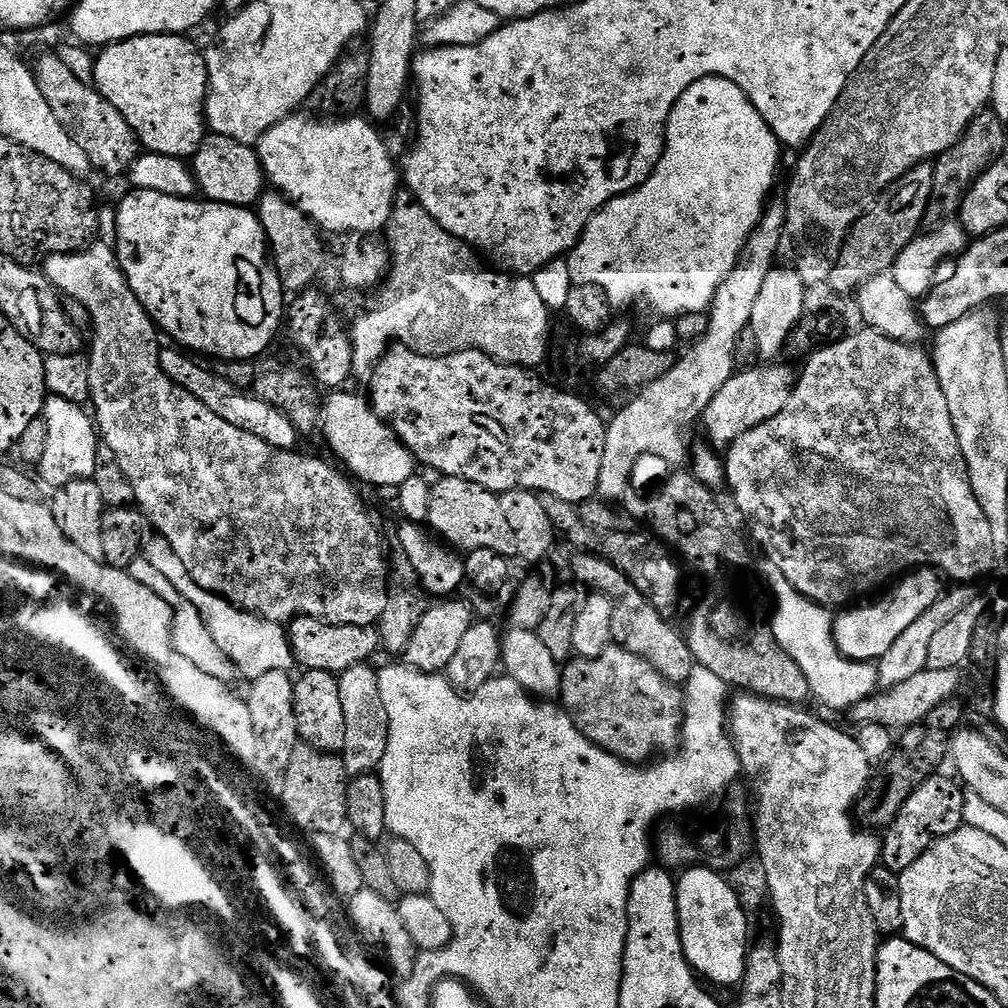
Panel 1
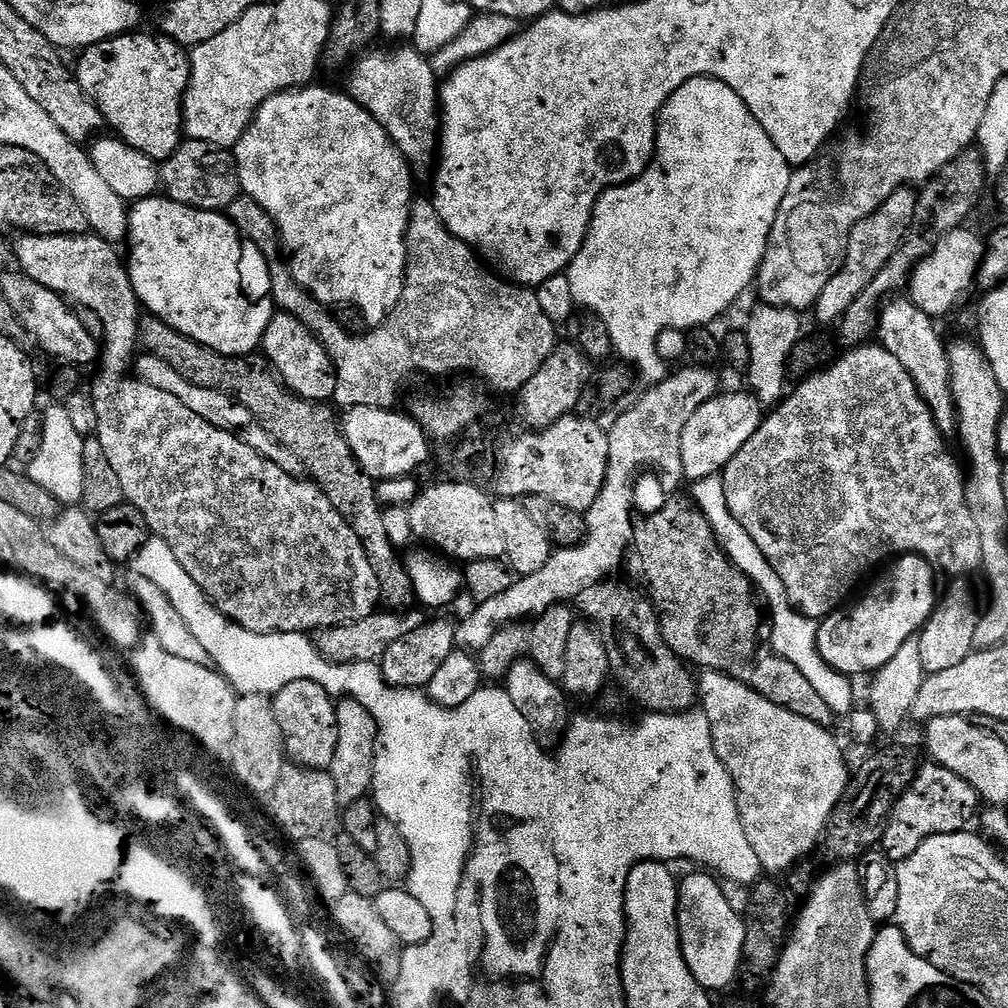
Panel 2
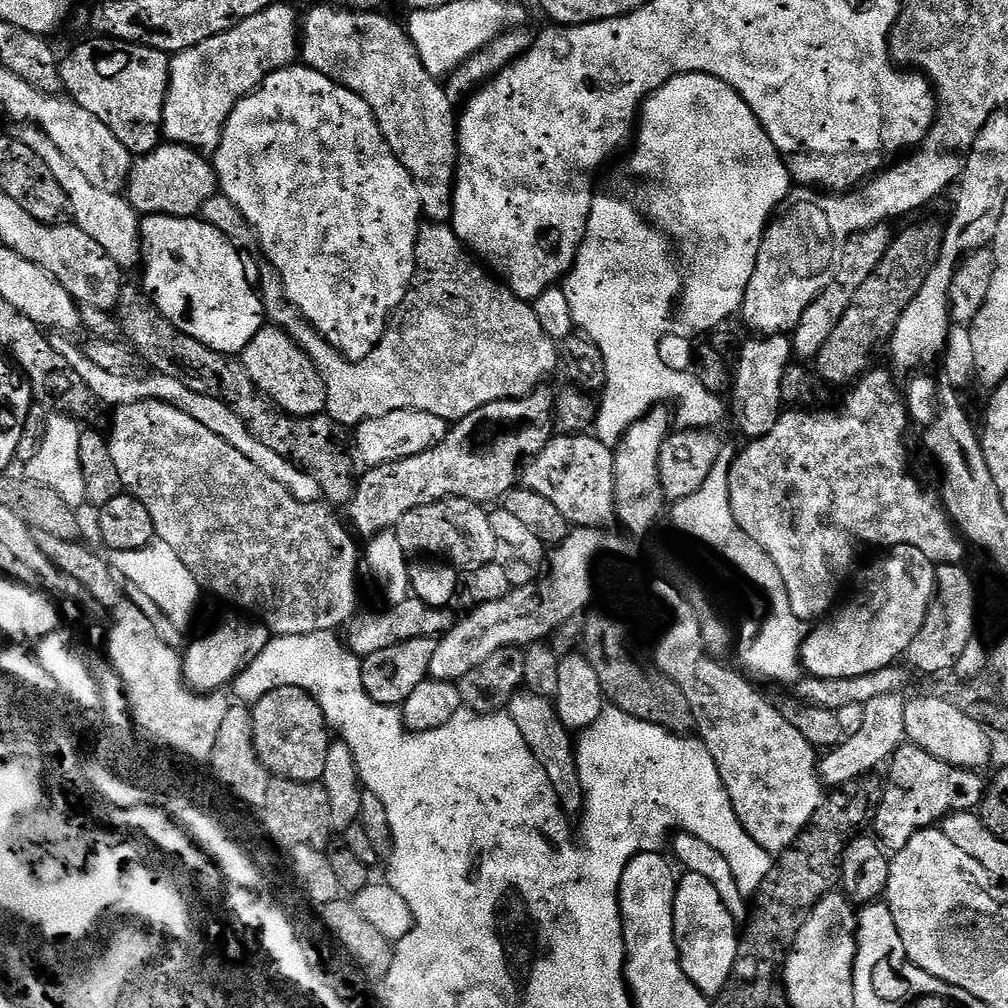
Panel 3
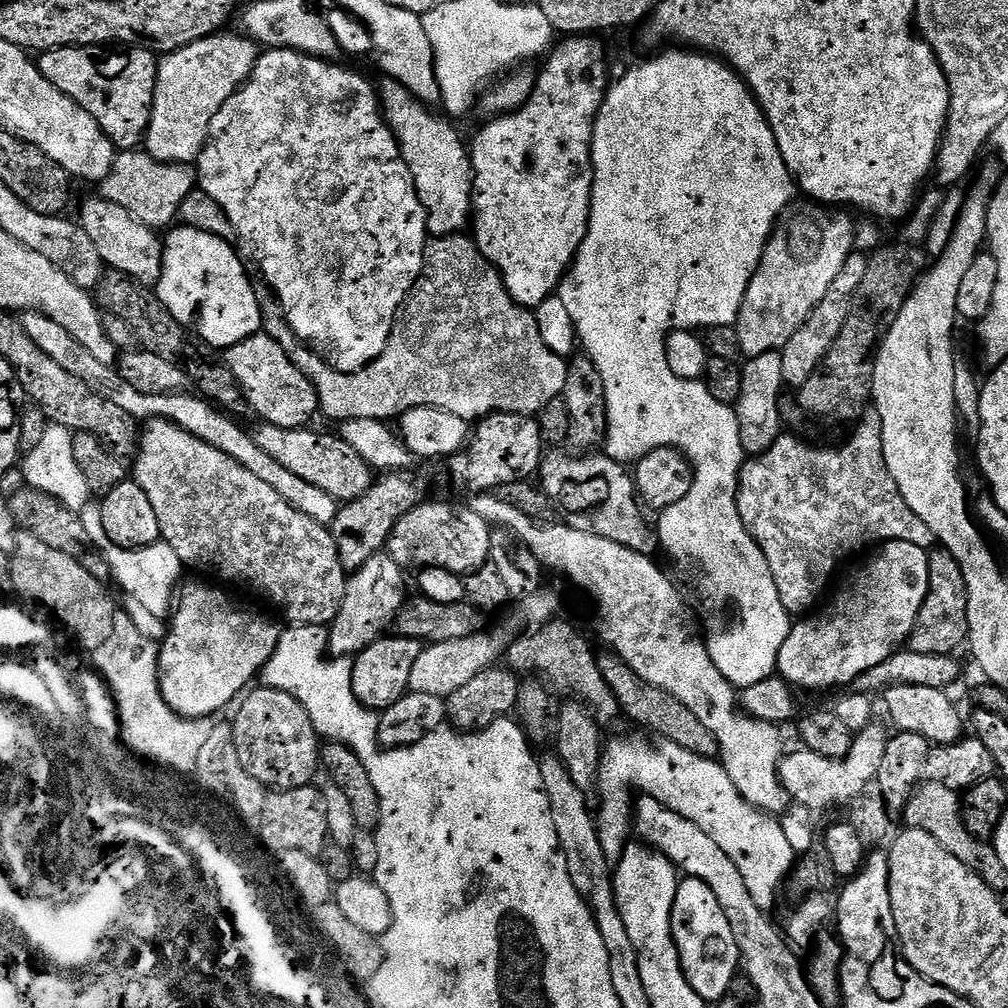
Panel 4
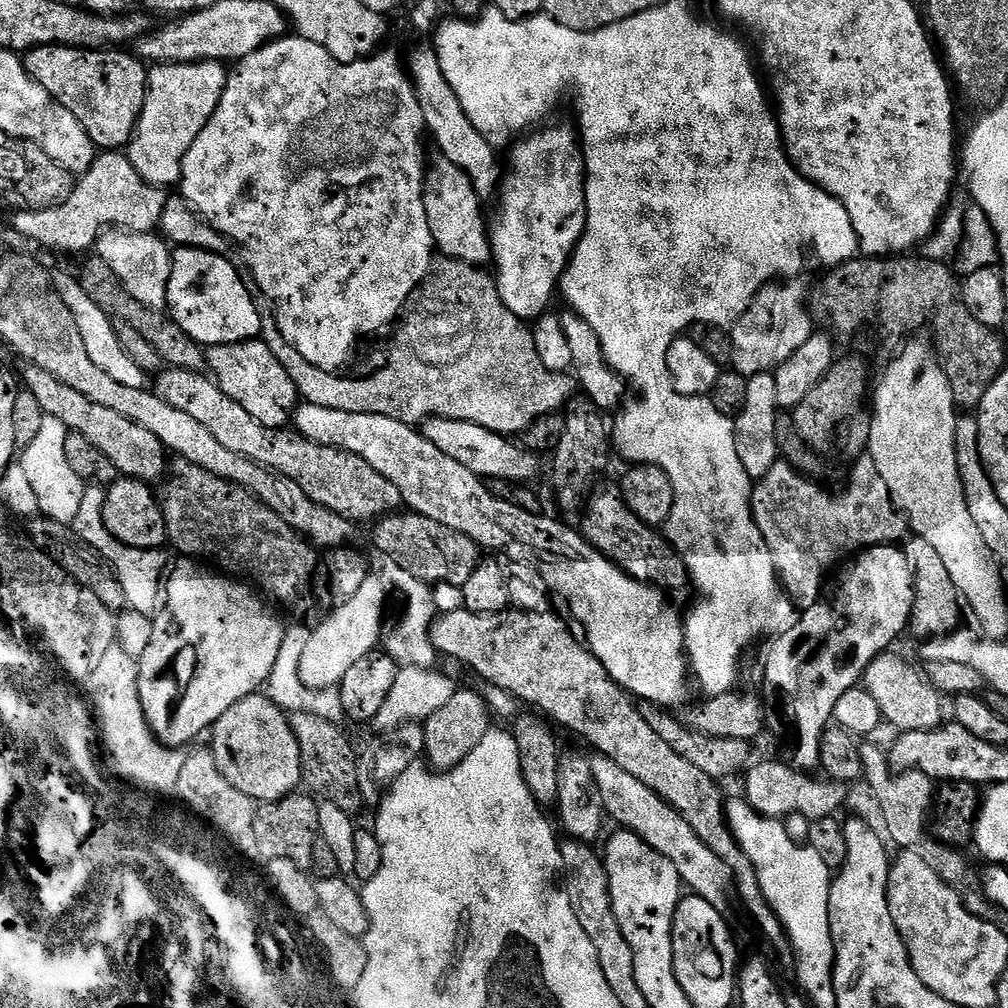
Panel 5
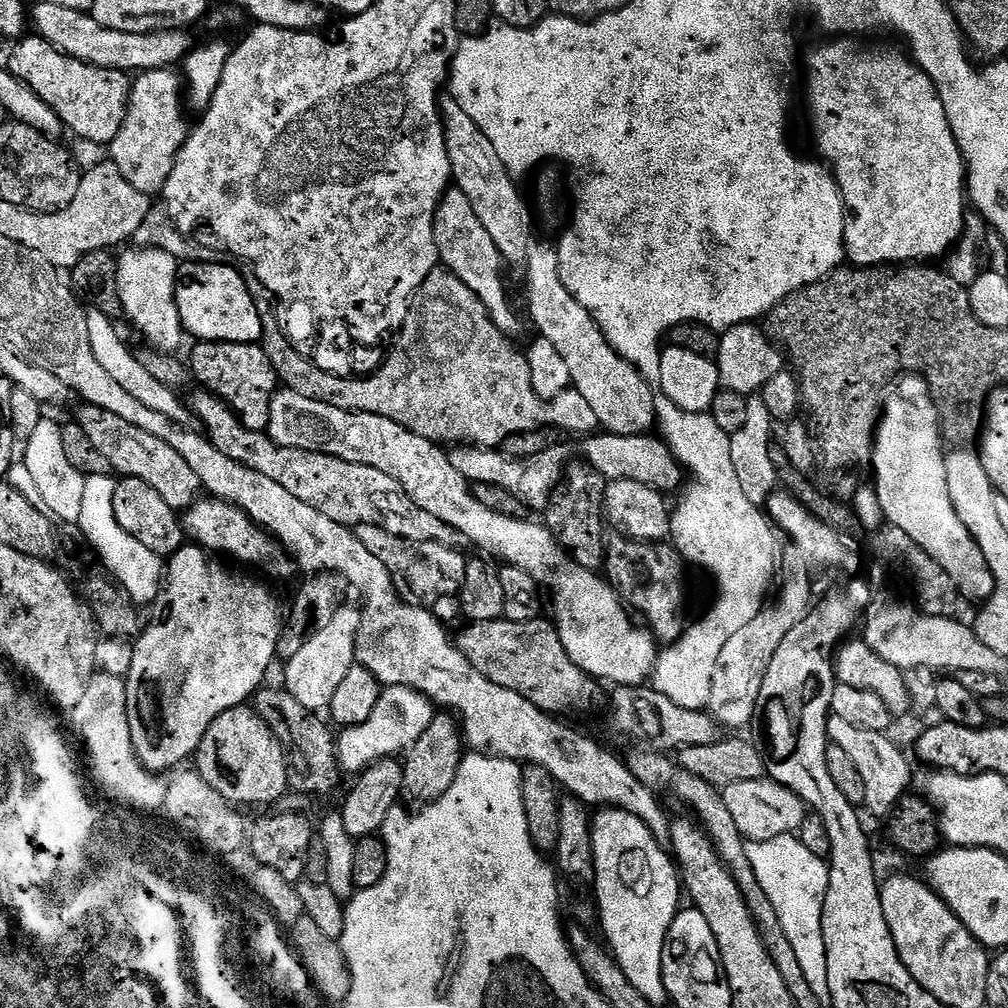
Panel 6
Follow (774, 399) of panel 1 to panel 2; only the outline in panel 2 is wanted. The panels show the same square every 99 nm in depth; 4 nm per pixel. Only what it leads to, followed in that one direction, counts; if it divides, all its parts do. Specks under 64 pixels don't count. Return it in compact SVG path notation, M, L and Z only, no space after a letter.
M751 391L724 392L711 396L704 405L698 407L682 431L681 454L683 479L695 482L723 473L724 468L742 450L750 438L760 428L762 405Z

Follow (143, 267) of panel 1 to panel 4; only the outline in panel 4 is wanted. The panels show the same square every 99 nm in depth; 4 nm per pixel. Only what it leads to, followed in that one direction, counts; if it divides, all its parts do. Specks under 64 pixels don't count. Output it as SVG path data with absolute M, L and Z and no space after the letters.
M187 226L173 227L168 234L162 240L162 274L154 285L164 309L182 327L216 350L257 335L262 328L260 296L252 289L241 253L236 253L229 241Z

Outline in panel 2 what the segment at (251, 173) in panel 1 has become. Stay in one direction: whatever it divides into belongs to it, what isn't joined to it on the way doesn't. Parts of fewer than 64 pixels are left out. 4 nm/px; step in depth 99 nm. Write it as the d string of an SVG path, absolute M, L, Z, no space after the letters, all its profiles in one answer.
M185 139L176 153L163 161L160 178L168 199L211 212L226 210L230 202L241 195L233 157L225 149L215 148L213 144L201 140Z

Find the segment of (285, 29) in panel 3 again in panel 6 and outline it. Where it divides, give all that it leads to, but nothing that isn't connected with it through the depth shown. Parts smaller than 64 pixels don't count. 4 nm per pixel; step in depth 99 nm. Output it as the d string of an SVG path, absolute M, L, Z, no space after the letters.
M171 67L155 68L149 72L139 73L132 80L132 93L128 99L128 109L126 110L126 118L122 122L122 130L118 130L118 134L113 138L110 145L111 163L118 166L118 170L122 170L122 178L126 178L126 182L130 182L130 186L134 186L134 190L142 190L142 194L146 194L152 198L163 193L166 186L166 178L170 178L170 170L174 170L174 162L180 153L182 147L188 140L190 124L184 121L185 105L182 103L182 80L179 75L176 76Z

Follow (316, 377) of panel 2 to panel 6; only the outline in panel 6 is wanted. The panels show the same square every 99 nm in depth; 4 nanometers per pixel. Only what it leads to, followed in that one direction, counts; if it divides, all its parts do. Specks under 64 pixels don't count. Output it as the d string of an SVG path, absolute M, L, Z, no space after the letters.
M201 340L193 345L190 372L195 383L215 396L221 396L231 405L247 429L265 431L268 426L269 406L278 391L278 377L263 347L259 343L235 344L217 340Z

